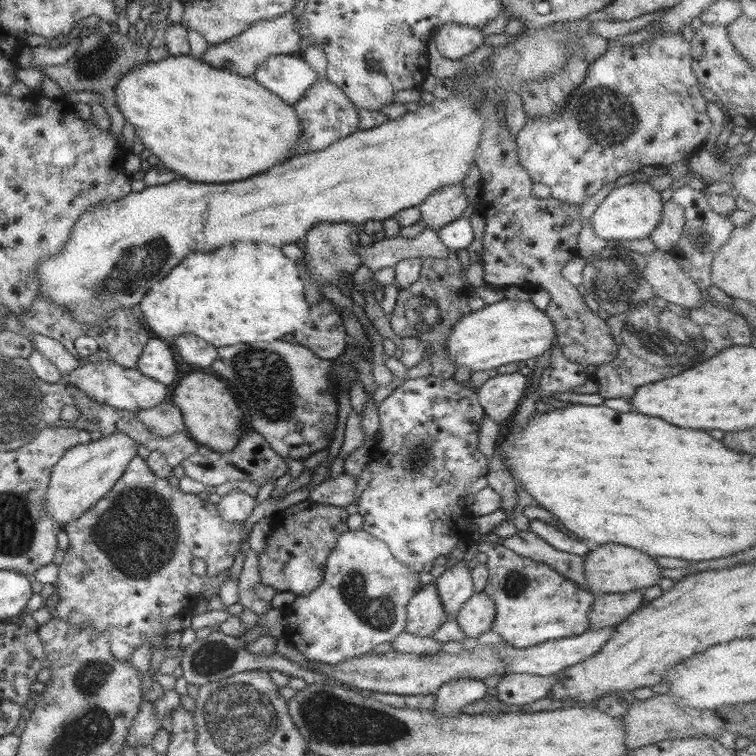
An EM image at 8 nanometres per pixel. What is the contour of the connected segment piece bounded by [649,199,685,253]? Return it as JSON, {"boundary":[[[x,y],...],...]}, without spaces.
{"boundary":[[[671,199],[664,203],[663,217],[660,224],[650,233],[650,240],[655,243],[658,251],[673,252],[676,243],[682,236],[685,223],[683,208]]]}

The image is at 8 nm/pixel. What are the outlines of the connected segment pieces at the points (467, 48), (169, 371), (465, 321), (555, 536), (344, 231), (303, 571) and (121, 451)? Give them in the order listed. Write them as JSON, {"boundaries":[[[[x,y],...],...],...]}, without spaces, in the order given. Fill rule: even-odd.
{"boundaries":[[[[451,22],[436,28],[435,42],[438,52],[450,60],[459,60],[483,45],[485,34],[475,29]]],[[[154,338],[146,344],[137,363],[138,372],[161,384],[170,386],[178,380],[177,363],[170,348],[170,342]]],[[[504,298],[462,315],[448,334],[446,355],[456,369],[494,373],[504,364],[542,356],[553,348],[555,341],[556,331],[545,311],[538,309],[530,299],[522,301]]],[[[531,520],[528,530],[545,540],[552,548],[560,552],[568,552],[581,557],[587,555],[593,546],[587,542],[572,539],[551,524],[541,520]]],[[[317,222],[310,227],[305,234],[305,264],[308,274],[311,275],[318,284],[329,282],[337,285],[338,274],[354,274],[361,265],[359,256],[355,253],[355,248],[360,245],[358,234],[354,231],[352,223],[345,222]]],[[[308,499],[277,511],[271,521],[274,531],[267,537],[265,550],[259,554],[261,584],[271,586],[276,592],[293,592],[297,596],[310,594],[322,582],[328,557],[338,539],[349,531],[348,519],[345,507],[323,505]]],[[[124,433],[104,434],[99,440],[70,447],[52,469],[50,485],[45,498],[48,514],[62,523],[68,524],[95,505],[112,490],[124,475],[131,460],[138,454],[139,444]]]]}

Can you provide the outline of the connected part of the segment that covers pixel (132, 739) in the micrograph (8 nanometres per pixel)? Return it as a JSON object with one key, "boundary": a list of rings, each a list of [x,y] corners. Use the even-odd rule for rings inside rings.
{"boundary":[[[141,702],[138,714],[134,717],[132,726],[129,728],[125,743],[134,746],[144,746],[151,744],[160,726],[156,720],[158,716],[152,702]]]}

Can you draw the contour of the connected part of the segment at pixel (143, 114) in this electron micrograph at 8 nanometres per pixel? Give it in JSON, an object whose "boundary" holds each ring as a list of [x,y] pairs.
{"boundary":[[[190,54],[171,56],[159,62],[148,61],[147,63],[132,67],[118,79],[111,94],[115,98],[116,108],[122,112],[125,122],[129,122],[134,127],[134,135],[142,140],[144,148],[150,154],[158,156],[160,163],[166,169],[171,170],[178,177],[191,180],[192,182],[218,184],[251,178],[252,175],[263,173],[271,166],[277,165],[280,162],[286,162],[288,159],[296,156],[291,150],[296,143],[300,142],[300,138],[302,138],[302,128],[298,117],[295,116],[292,105],[286,104],[281,98],[278,98],[278,96],[260,86],[253,77],[238,76],[238,74],[232,72],[218,70]]]}

